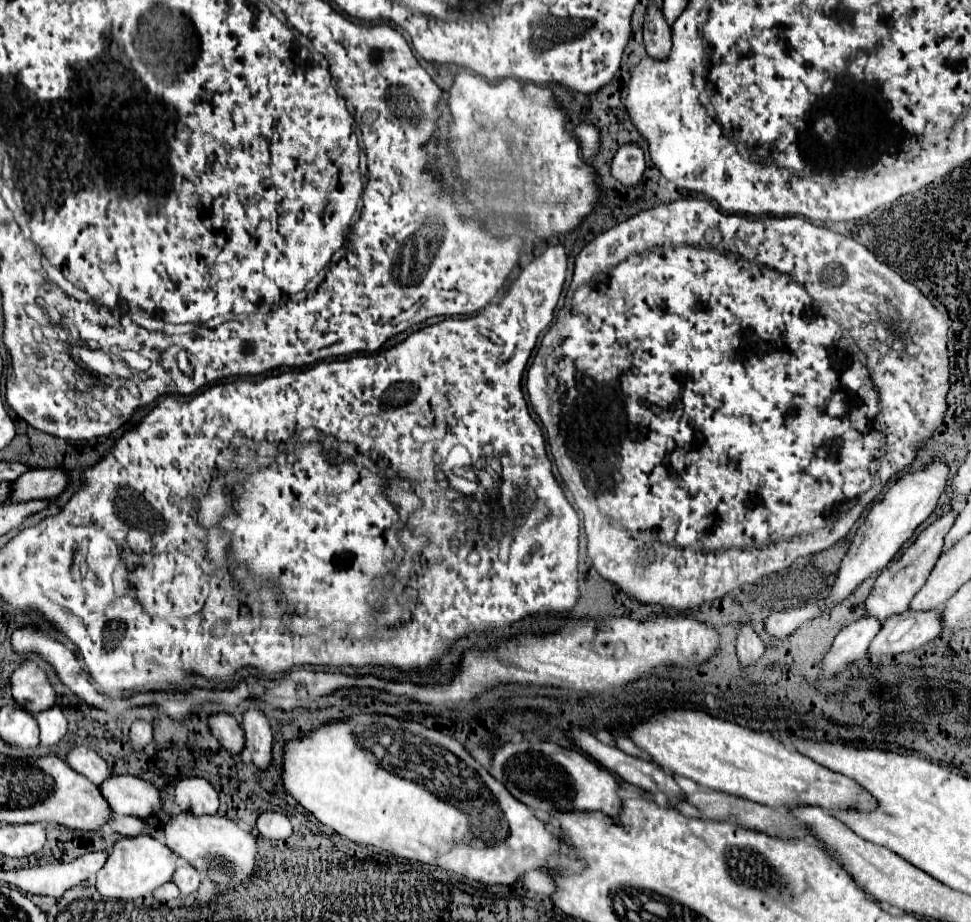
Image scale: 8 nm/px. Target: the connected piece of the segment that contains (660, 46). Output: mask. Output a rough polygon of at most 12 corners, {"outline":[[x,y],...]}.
{"outline":[[647,6],[643,36],[647,54],[667,60],[671,30],[663,12]]}

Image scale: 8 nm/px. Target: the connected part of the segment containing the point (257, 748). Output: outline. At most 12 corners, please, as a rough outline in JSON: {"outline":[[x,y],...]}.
{"outline":[[259,708],[243,714],[245,748],[253,764],[271,762],[271,728]]}

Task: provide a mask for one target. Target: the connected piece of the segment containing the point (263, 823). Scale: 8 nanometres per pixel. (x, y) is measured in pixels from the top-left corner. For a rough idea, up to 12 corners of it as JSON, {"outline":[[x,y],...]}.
{"outline":[[259,814],[257,830],[263,838],[285,840],[293,832],[287,816]]}

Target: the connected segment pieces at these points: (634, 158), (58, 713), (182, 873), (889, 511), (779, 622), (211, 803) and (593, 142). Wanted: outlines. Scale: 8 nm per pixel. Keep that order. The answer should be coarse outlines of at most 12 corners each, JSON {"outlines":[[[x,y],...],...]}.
{"outlines":[[[631,142],[617,150],[611,174],[625,186],[641,180],[645,154]],[[61,706],[37,712],[41,744],[57,744],[67,732]],[[181,864],[173,882],[181,894],[199,888],[199,872],[191,864]],[[947,462],[903,474],[855,532],[825,604],[889,566],[939,504]],[[819,606],[785,610],[769,616],[765,628],[787,638],[803,622],[823,614]],[[183,778],[175,802],[195,816],[215,814],[219,796],[205,778]],[[581,124],[575,136],[581,140],[585,158],[599,150],[599,132]]]}

